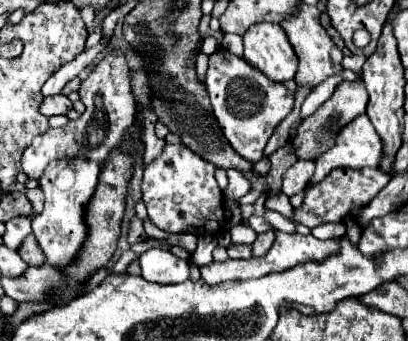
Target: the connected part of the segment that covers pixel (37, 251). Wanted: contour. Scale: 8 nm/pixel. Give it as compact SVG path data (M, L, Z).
M29 234L29 238L25 238L25 242L21 244L19 256L29 262L29 266L43 266L45 264L45 256L41 254L41 248L37 246L37 240L33 234Z

